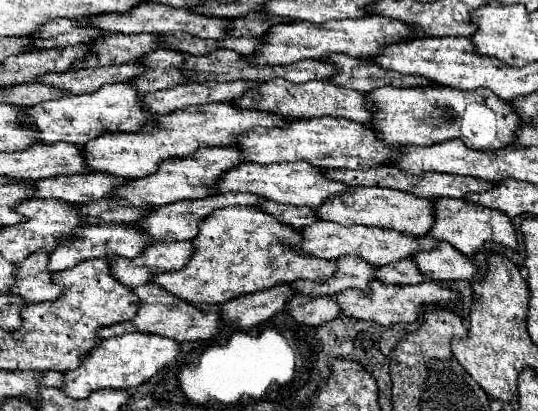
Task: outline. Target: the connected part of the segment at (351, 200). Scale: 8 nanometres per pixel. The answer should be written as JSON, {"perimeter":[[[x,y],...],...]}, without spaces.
{"perimeter":[[[350,188],[338,196],[328,198],[314,212],[318,214],[320,220],[326,220],[326,222],[338,222],[342,226],[362,224],[362,226],[374,226],[374,228],[386,228],[386,230],[400,230],[402,234],[410,234],[410,236],[428,234],[434,222],[432,200],[416,198],[414,194],[406,194],[390,188]]]}

